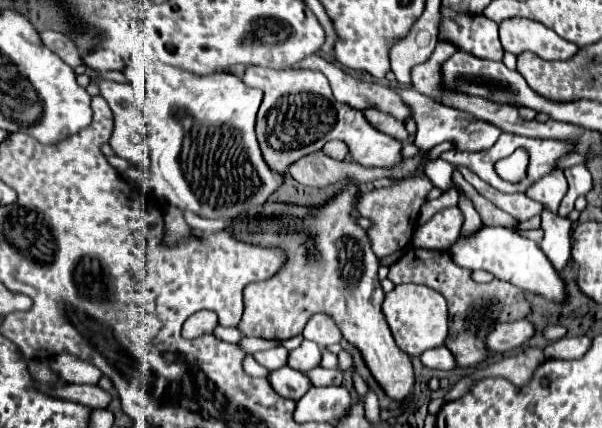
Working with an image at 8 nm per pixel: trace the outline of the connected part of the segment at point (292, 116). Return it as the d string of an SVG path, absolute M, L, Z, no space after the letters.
M246 68L242 80L264 92L264 100L258 110L256 136L268 166L276 172L286 172L298 158L322 150L330 140L342 140L348 144L354 162L362 166L392 168L402 162L402 142L378 132L360 110L336 102L328 78L318 70L272 70L272 68Z

